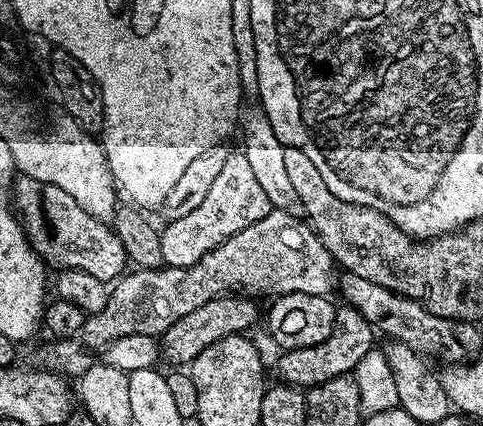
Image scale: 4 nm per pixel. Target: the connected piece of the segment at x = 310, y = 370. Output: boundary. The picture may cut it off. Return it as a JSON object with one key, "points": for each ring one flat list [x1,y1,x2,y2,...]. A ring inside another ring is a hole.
{"points":[[339,306,335,309,335,325,325,338,325,342,317,342,317,346,304,348,288,348,282,353,279,360,278,379,285,384,304,390,317,386,321,382,329,382,329,378,346,376,354,373,355,367,365,358,365,354,373,351,371,344,377,337,376,329,357,309,350,306],[343,307,343,308,342,308]]}

